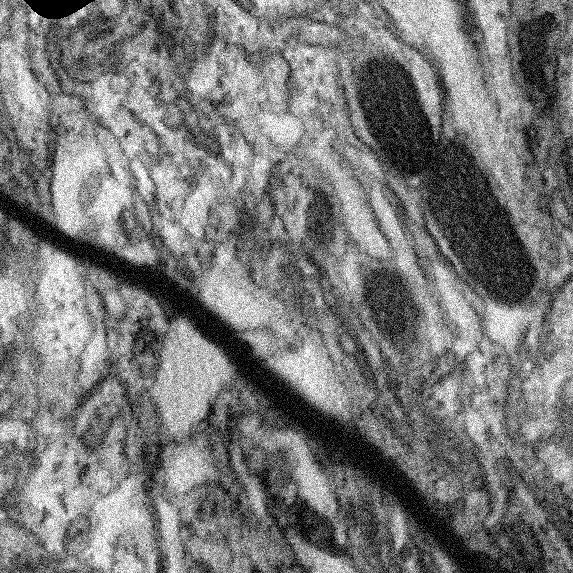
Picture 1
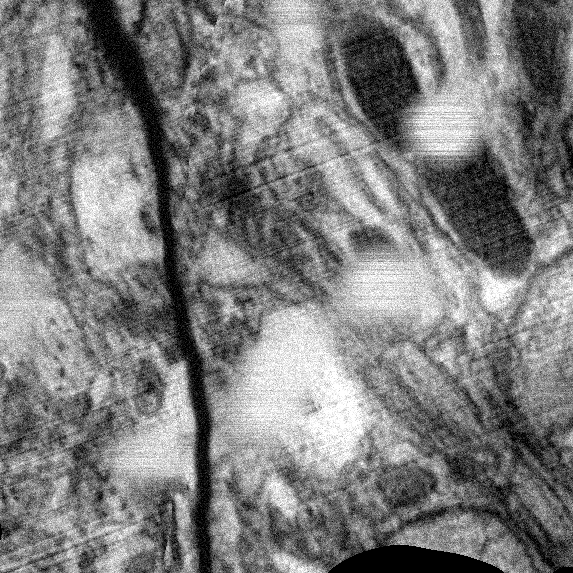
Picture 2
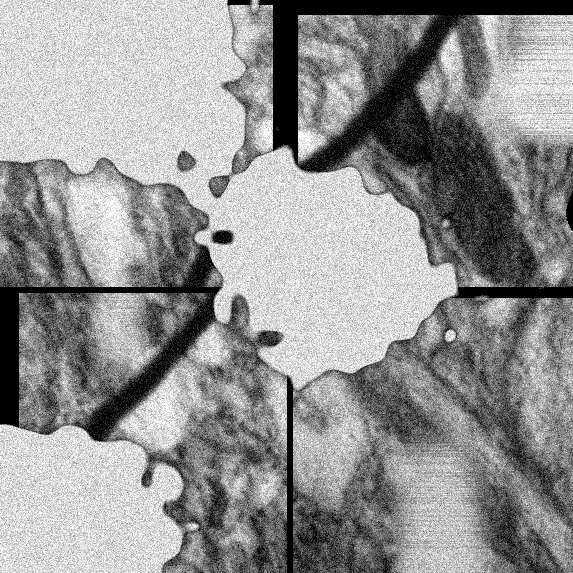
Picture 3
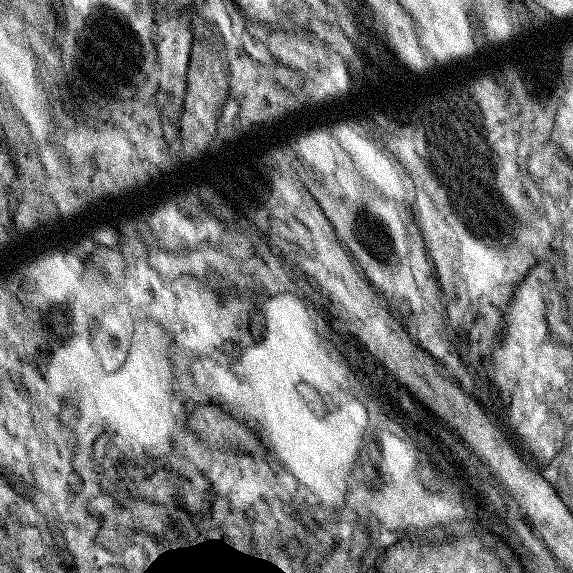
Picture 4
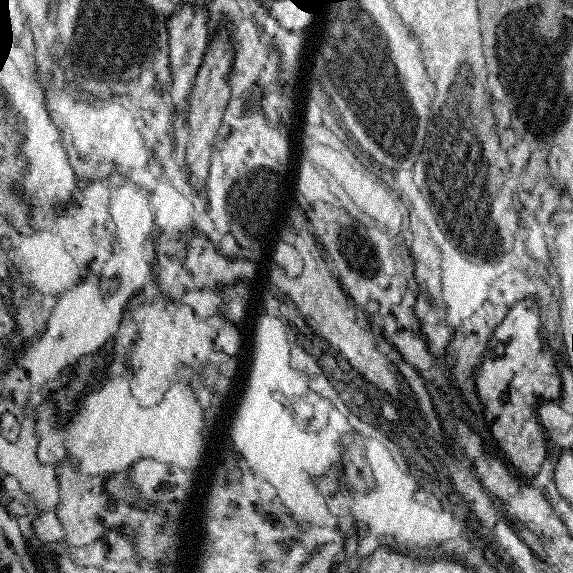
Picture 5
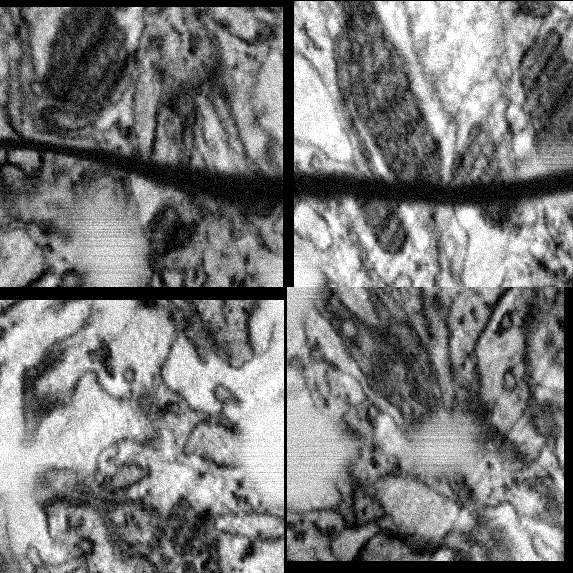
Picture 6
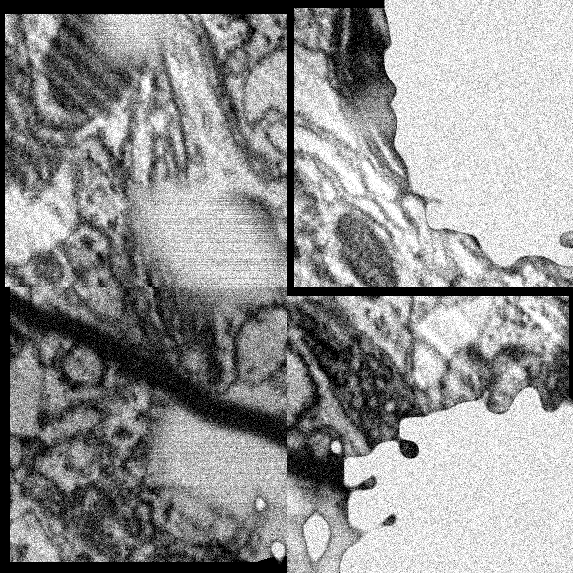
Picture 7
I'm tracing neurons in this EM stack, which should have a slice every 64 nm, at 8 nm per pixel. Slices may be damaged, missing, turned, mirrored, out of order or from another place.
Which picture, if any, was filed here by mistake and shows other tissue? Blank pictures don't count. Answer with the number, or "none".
none

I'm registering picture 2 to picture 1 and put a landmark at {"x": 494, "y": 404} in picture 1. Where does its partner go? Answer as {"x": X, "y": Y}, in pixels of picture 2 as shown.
{"x": 492, "y": 372}

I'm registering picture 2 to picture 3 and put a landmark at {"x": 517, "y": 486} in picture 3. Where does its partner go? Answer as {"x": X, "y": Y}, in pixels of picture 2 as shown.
{"x": 507, "y": 461}

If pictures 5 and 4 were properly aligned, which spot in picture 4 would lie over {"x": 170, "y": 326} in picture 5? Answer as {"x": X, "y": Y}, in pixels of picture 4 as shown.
{"x": 134, "y": 289}

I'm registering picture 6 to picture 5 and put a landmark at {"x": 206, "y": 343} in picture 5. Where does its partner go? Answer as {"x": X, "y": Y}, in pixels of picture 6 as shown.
{"x": 179, "y": 328}

